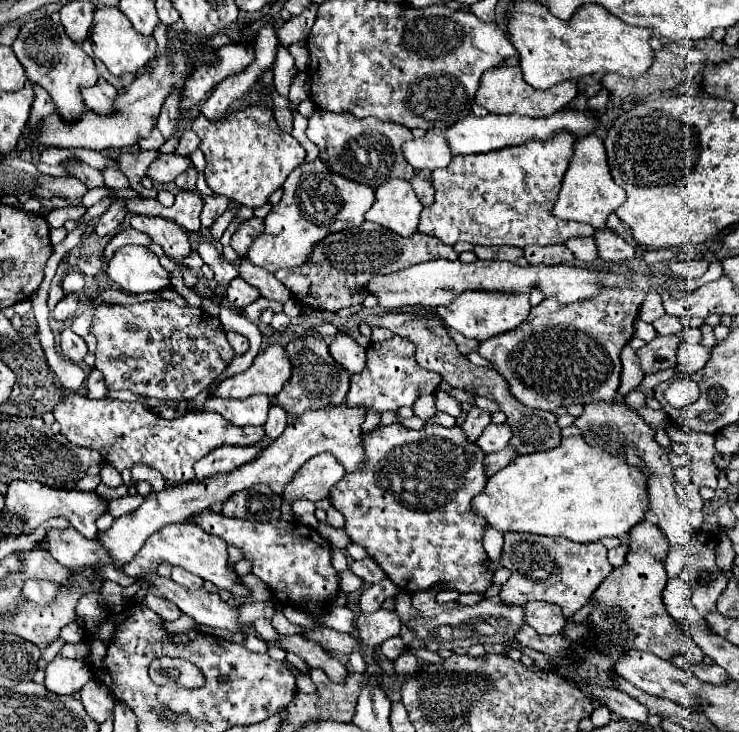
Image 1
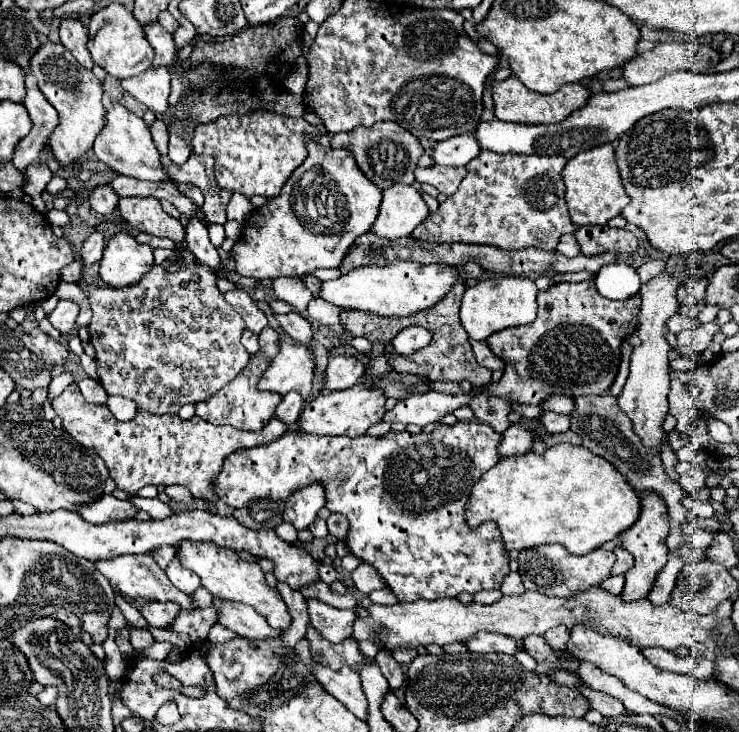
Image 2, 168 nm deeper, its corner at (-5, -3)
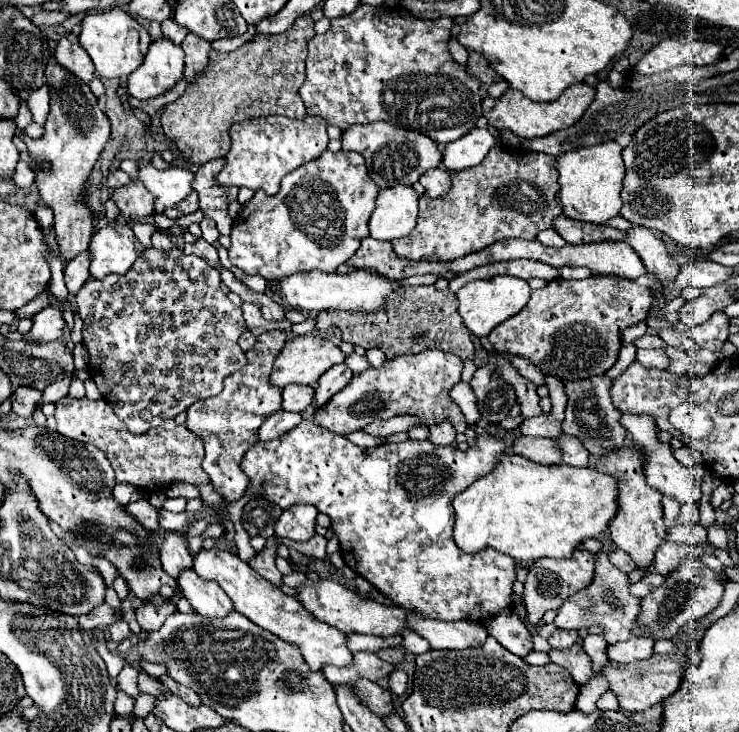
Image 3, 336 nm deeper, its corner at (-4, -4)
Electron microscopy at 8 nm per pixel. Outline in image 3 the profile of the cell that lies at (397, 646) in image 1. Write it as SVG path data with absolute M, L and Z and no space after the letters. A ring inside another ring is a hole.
M395 668L393 674L389 674L389 690L393 694L403 694L407 688L407 674L401 668Z

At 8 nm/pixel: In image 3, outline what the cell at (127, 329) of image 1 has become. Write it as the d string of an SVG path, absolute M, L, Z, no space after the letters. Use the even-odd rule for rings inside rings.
M145 248L125 276L109 274L103 280L87 280L75 296L75 306L83 320L83 344L91 356L89 374L133 434L145 434L149 428L175 418L193 402L219 394L223 380L247 362L237 342L245 332L245 320L221 290L219 272L203 258L187 256L177 248Z

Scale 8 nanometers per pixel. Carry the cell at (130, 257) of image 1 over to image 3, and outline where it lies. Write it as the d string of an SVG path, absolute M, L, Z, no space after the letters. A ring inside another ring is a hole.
M113 222L113 224L107 224L103 226L93 238L91 238L91 244L89 244L89 252L93 256L91 260L91 276L93 278L105 278L107 274L127 274L133 266L133 262L141 256L141 250L143 246L139 244L139 240L135 238L133 230L129 224L123 224L123 222Z

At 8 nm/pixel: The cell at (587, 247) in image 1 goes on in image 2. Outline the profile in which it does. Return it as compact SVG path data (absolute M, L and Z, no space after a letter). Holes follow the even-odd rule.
M562 235L562 237L558 239L556 251L560 251L560 253L562 253L562 255L566 255L566 257L576 257L576 255L580 255L578 243L574 241L574 237L572 237L572 235Z

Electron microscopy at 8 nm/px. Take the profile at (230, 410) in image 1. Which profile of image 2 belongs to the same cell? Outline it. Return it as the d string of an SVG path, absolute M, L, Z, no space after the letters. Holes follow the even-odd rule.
M266 327L260 335L258 335L258 343L260 343L260 353L250 357L250 363L246 365L246 369L242 369L242 373L238 373L238 377L234 377L224 389L220 389L216 395L196 403L196 415L202 417L204 421L212 423L212 425L230 425L234 429L250 429L250 431L258 431L266 425L266 421L270 421L270 417L274 415L274 409L280 403L280 395L272 393L272 391L260 391L256 385L262 377L262 373L270 367L272 359L276 357L280 343L278 343L278 331L274 331L272 327Z

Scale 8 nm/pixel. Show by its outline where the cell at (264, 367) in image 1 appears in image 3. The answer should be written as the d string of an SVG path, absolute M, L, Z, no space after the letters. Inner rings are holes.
M297 336L285 344L281 354L275 358L273 372L269 376L271 386L283 388L287 384L303 384L303 386L315 386L319 376L329 370L331 366L345 360L345 354L335 346L331 340L319 338L319 336Z

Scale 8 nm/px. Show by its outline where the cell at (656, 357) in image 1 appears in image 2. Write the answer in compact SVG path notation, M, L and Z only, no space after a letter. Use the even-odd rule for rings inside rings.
M710 321L706 325L698 325L694 329L682 331L676 335L678 343L674 349L678 349L680 353L686 353L686 355L698 355L708 347L708 343L716 335L716 331L720 331L720 325L716 321Z

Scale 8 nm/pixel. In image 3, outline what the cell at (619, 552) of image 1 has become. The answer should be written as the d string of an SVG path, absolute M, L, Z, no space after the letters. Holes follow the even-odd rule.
M615 548L615 550L611 550L611 554L609 554L609 560L621 570L621 572L633 572L637 566L635 566L635 562L631 560L631 556L627 554L627 552L623 552L623 550L619 550L619 548Z

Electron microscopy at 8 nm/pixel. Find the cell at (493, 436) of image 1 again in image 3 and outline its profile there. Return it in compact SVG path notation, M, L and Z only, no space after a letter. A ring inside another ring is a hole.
M519 436L513 442L513 452L539 464L561 464L561 452L555 440L549 440L549 438Z

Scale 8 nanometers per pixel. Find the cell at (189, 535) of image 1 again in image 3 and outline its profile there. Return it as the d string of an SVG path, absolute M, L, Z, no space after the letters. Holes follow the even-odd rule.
M219 548L201 550L195 556L193 570L205 580L217 582L223 588L223 592L231 598L231 602L239 614L247 616L257 626L273 632L281 640L293 642L295 646L299 646L299 650L311 670L321 670L321 666L325 666L325 664L335 664L335 666L351 664L353 654L345 646L345 634L341 634L339 630L333 630L333 626L329 626L325 622L317 622L317 618L313 618L313 614L309 614L309 610L305 610L301 606L301 602L297 602L297 598L287 596L277 586L273 586L271 582L261 578L261 574L257 574L235 552L219 550Z

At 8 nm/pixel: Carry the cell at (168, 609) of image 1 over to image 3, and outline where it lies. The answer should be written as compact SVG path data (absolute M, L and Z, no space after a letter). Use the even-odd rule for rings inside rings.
M173 600L161 604L161 606L153 606L151 602L143 602L135 614L137 614L137 622L143 630L157 630L165 624L165 620L177 612L177 604Z

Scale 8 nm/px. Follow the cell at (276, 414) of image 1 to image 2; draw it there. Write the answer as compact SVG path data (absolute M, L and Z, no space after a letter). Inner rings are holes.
M296 391L286 393L286 395L282 397L282 401L280 401L280 405L276 407L276 415L278 415L282 421L286 421L288 425L292 425L292 423L298 421L298 417L300 417L300 413L302 413L302 405L304 405L302 395L298 395Z

